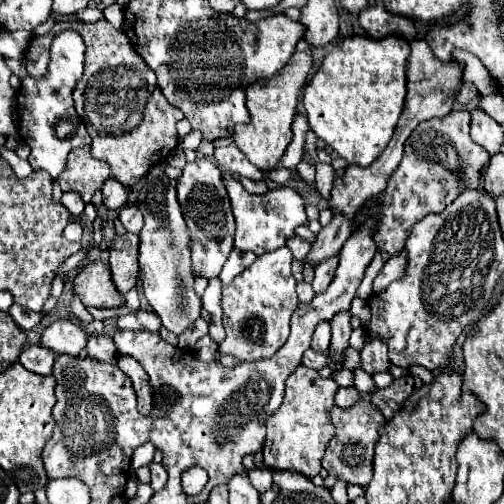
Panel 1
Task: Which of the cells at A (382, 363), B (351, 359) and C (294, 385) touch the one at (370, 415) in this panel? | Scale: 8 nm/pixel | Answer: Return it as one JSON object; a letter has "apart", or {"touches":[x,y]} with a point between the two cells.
{"A":"apart","B":"apart","C":{"touches":[332,438]}}

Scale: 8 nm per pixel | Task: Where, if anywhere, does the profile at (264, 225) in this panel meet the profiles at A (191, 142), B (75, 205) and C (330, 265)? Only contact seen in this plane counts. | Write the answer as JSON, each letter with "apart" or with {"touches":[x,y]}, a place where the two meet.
{"A":"apart","B":"apart","C":"apart"}

